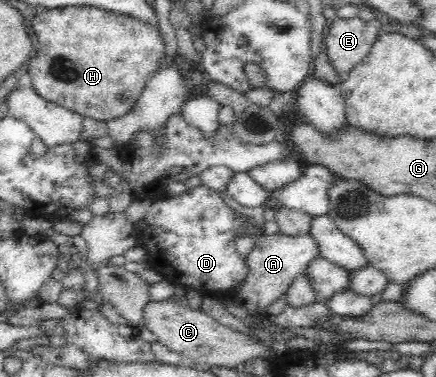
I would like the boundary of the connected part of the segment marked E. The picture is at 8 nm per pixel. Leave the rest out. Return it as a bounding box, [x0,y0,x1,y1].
[326,16,381,79]

